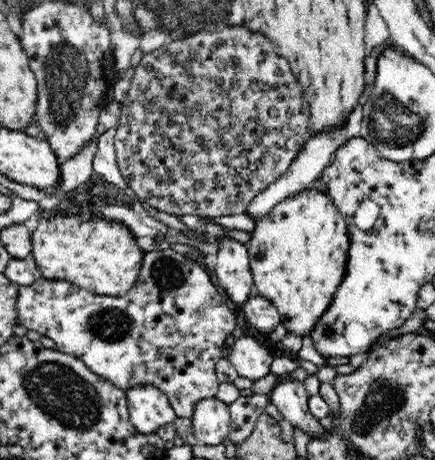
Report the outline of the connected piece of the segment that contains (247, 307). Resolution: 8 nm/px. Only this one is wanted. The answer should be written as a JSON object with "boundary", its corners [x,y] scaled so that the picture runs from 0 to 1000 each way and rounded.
{"boundary":[[[591,639],[563,654],[559,663],[563,698],[584,715],[623,724],[646,702],[641,676],[630,661]]]}

